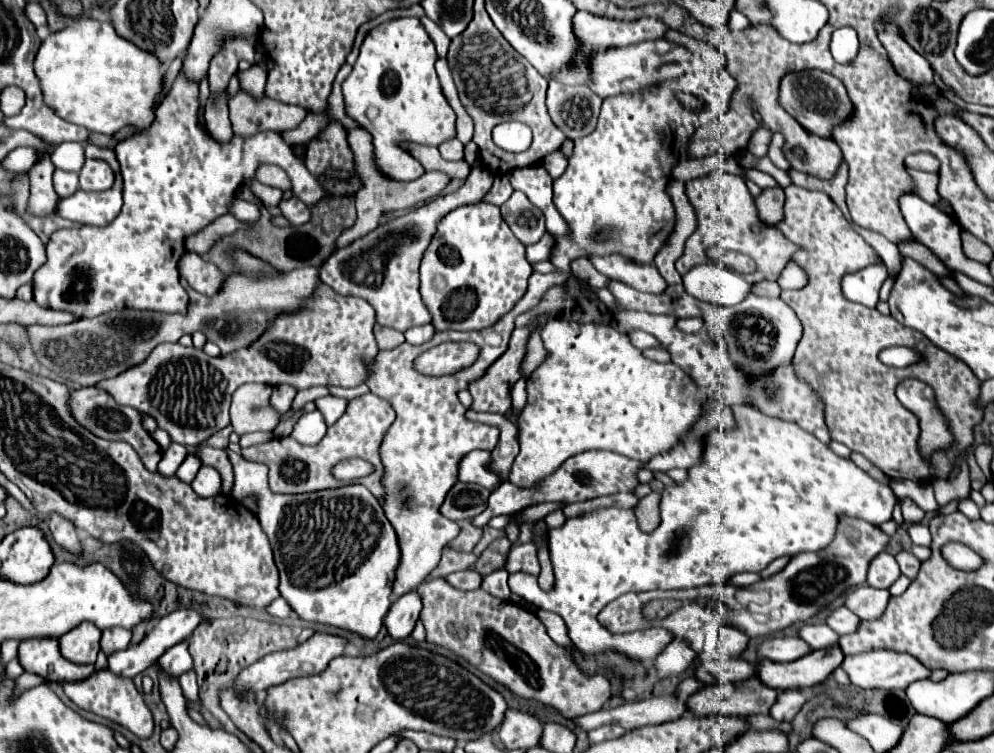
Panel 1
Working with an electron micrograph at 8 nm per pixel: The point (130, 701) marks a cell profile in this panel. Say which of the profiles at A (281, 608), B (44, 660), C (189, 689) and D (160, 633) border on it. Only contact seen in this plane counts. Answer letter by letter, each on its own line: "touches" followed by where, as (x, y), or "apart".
A: apart
B: touches (80, 680)
C: apart
D: touches (118, 675)

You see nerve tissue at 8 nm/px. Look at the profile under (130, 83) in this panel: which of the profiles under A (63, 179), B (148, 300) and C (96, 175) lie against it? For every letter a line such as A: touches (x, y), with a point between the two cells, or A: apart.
A: apart
B: touches (151, 123)
C: apart

